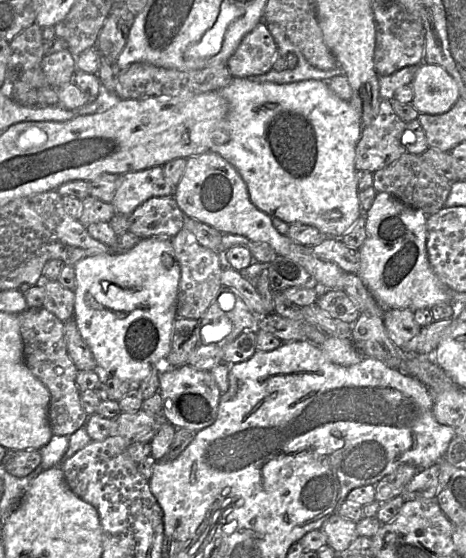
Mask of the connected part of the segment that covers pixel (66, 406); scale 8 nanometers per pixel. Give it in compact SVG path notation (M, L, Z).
M43 307L19 313L19 321L24 362L50 393L48 416L52 433L56 436L70 436L84 427L90 416L84 412L80 403L80 391L76 385L78 369L67 352L64 338L65 323Z

